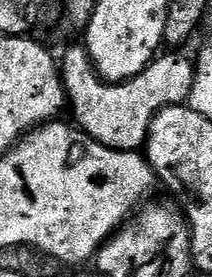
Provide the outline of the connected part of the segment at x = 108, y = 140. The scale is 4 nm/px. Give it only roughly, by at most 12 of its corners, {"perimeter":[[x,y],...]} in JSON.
{"perimeter":[[82,46],[60,66],[77,127],[117,152],[187,103],[190,60],[162,54],[111,84]]}

